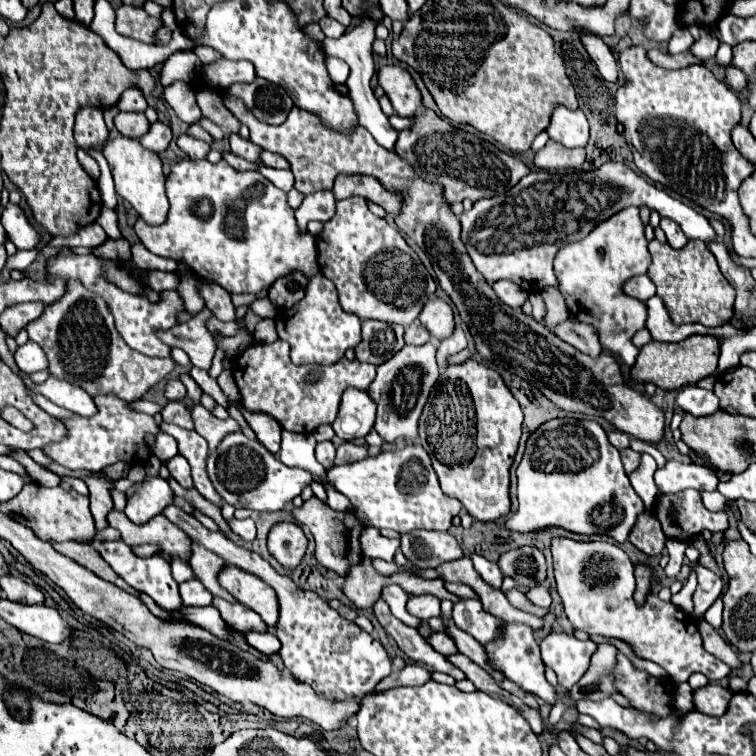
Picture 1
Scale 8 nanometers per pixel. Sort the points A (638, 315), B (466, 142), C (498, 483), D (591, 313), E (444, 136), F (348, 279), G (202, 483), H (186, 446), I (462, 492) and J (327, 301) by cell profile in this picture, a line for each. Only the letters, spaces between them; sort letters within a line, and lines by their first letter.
A D
B E
C I
F
G H
J

